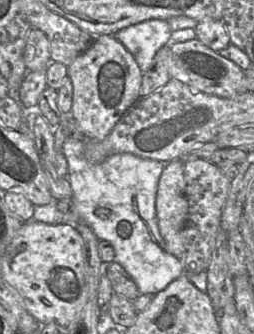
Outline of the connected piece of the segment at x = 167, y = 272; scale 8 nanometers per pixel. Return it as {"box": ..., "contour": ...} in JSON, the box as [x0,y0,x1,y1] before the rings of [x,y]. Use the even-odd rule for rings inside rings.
{"box":[33,138,185,295],"contour":[[[67,138],[63,144],[62,152],[68,163],[68,180],[73,192],[69,212],[59,211],[57,201],[54,201],[35,206],[33,220],[51,225],[69,224],[75,229],[79,223],[87,224],[99,240],[112,245],[114,261],[131,276],[140,293],[155,295],[185,274],[181,260],[167,250],[156,216],[156,195],[164,163],[119,153],[93,165],[83,155],[86,142],[86,139]]]}

